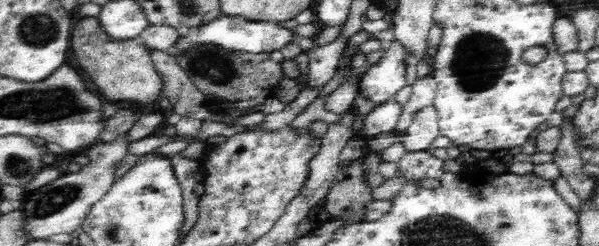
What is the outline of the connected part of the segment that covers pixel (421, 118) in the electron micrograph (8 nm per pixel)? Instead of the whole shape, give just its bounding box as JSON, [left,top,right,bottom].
[402,108,439,151]

